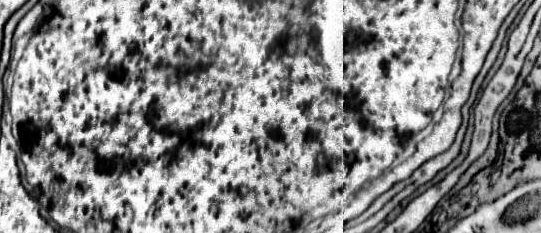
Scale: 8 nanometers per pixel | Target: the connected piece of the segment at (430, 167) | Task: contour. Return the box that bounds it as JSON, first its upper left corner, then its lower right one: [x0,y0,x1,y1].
[399,73,483,199]

